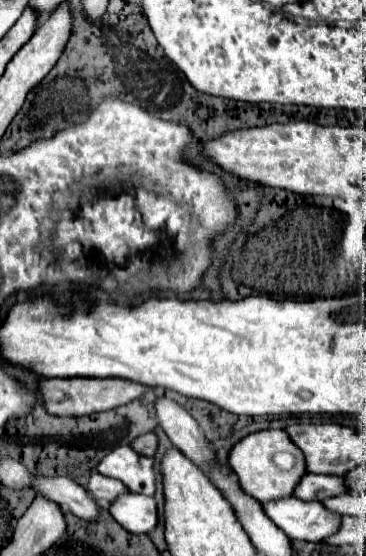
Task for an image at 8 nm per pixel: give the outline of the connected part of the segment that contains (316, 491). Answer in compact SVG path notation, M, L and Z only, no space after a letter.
M308 474L300 480L300 484L294 490L294 496L300 500L318 500L324 502L328 498L346 494L348 488L344 488L344 478L340 476L322 476L322 474Z

